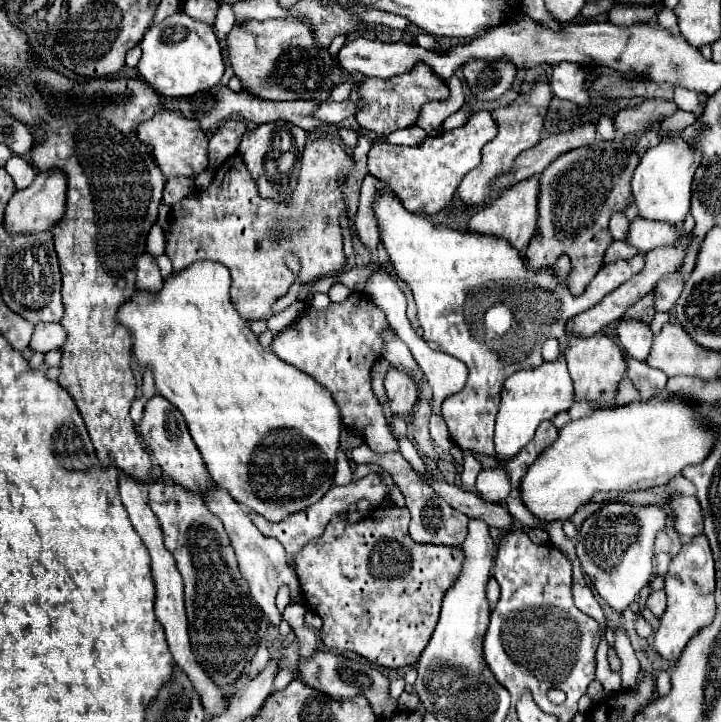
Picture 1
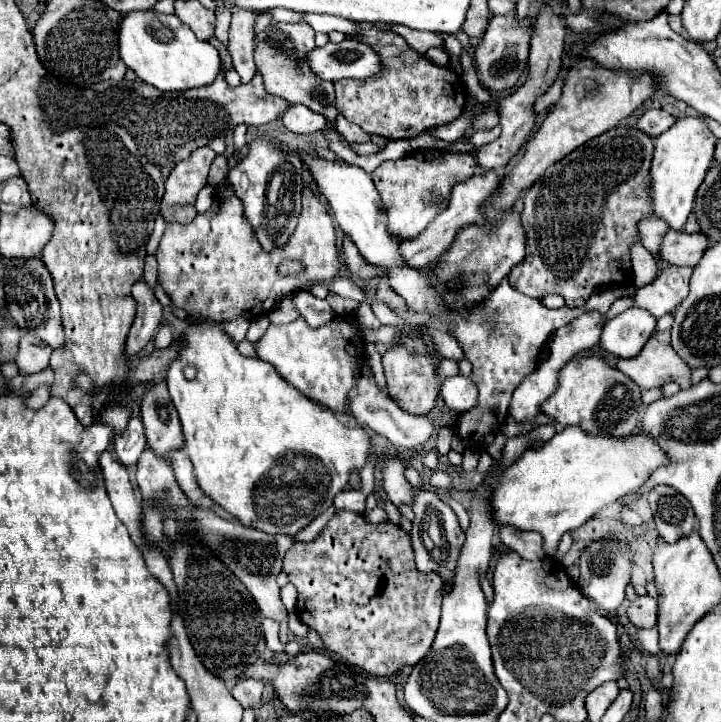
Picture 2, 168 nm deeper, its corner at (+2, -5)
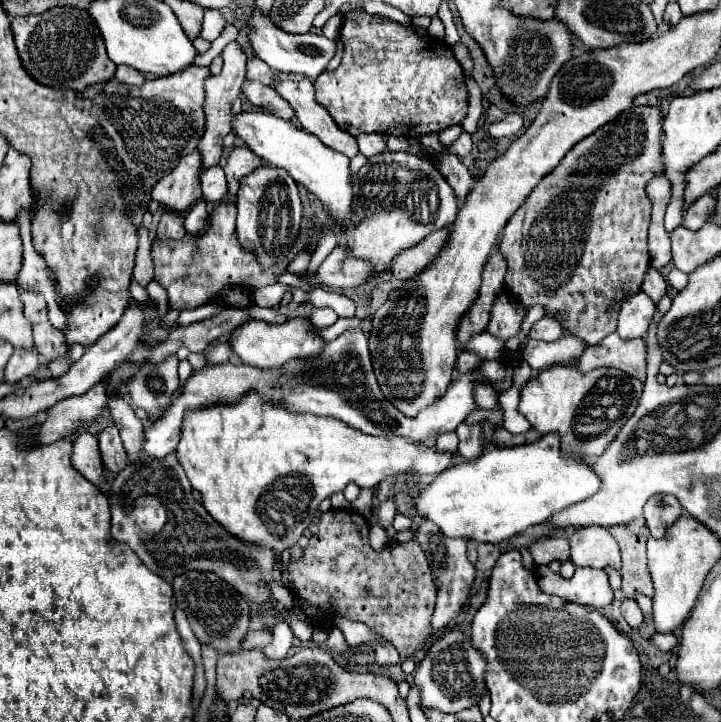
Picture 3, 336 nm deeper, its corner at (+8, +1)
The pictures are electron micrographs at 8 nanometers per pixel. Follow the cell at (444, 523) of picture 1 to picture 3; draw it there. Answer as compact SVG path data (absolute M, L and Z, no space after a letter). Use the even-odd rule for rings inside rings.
M424 518L420 520L420 530L416 534L416 542L422 546L428 562L430 562L430 568L438 574L440 578L440 590L438 590L438 600L436 600L436 610L432 614L432 634L438 634L440 630L444 630L456 616L458 612L462 610L462 604L466 602L468 598L468 592L470 592L470 586L472 586L472 580L474 580L474 566L468 562L466 558L466 546L462 538L448 538L444 536L436 524L432 524L430 520L426 522Z

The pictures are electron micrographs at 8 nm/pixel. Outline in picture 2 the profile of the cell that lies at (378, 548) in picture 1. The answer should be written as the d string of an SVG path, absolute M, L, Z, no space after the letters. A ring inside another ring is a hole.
M336 510L334 518L314 542L296 542L286 552L284 572L298 590L298 618L320 634L326 650L340 654L346 662L374 676L392 676L402 666L420 662L430 650L440 620L444 588L438 572L418 572L410 534L402 526L392 522L370 524L362 514Z

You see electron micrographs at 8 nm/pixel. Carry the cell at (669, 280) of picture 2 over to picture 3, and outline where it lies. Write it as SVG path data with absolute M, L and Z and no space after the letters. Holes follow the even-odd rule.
M670 270L670 274L668 274L668 282L670 282L670 286L674 288L674 290L682 290L686 284L688 284L688 276L682 272L682 270Z

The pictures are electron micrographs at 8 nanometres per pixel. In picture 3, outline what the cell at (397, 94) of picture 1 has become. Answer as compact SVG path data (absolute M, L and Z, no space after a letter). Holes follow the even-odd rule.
M350 10L338 38L344 44L344 56L334 72L324 72L316 78L316 102L324 106L340 130L352 134L392 134L416 138L432 132L442 132L452 124L462 124L468 114L468 90L464 72L452 54L452 48L430 34L418 34L390 18L370 16L364 10Z

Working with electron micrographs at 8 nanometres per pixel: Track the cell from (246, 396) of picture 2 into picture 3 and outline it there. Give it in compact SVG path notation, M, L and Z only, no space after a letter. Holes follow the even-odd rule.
M246 394L240 402L234 404L220 404L220 406L210 406L206 410L188 410L184 414L184 430L182 430L182 440L178 444L178 460L182 464L182 468L186 470L186 476L192 484L194 490L200 492L202 496L202 504L208 510L208 514L212 514L212 518L216 518L216 522L220 522L220 526L224 526L234 538L240 538L244 542L252 542L258 546L268 546L274 552L274 566L272 566L272 576L274 580L280 580L282 574L282 554L284 550L290 550L300 536L304 536L304 532L308 530L318 506L322 500L330 498L334 492L342 492L346 488L346 484L354 482L360 488L376 488L384 478L390 476L398 476L398 474L418 474L418 476L436 476L442 470L446 470L452 464L452 454L450 452L440 452L434 446L426 446L426 444L416 444L410 438L382 438L382 436L370 436L370 434L362 434L360 430L354 430L350 426L346 426L344 422L336 420L336 418L328 418L328 416L312 416L312 414L294 414L284 410L282 406L272 402L266 402L264 398L260 398L258 394Z

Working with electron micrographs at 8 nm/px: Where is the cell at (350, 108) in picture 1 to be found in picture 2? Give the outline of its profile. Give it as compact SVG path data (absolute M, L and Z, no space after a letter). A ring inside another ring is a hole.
M302 104L290 106L286 110L282 122L290 132L296 132L296 134L314 134L314 132L326 128L326 118L322 114L310 112L310 108L306 108Z

